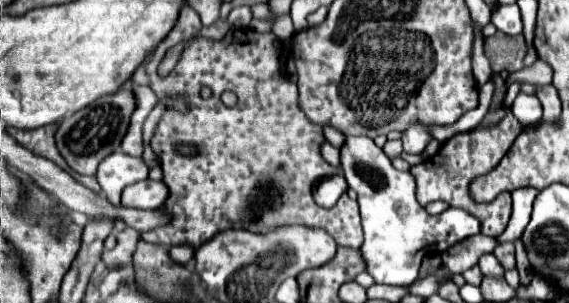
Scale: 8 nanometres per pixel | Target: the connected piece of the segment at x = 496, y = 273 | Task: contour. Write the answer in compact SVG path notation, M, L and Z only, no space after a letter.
M492 253L482 255L478 265L482 269L482 275L492 275L492 277L502 277L504 275L504 267L500 265L500 261Z

